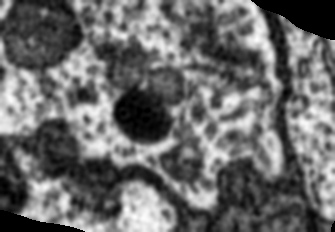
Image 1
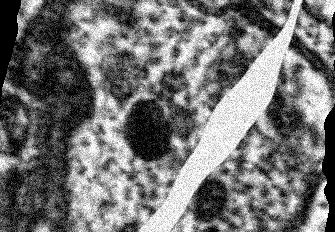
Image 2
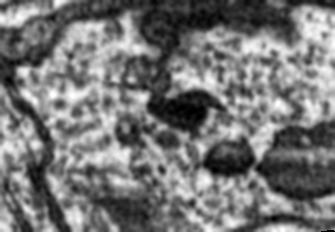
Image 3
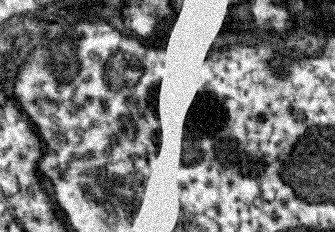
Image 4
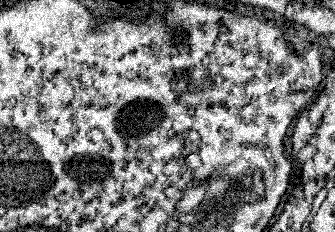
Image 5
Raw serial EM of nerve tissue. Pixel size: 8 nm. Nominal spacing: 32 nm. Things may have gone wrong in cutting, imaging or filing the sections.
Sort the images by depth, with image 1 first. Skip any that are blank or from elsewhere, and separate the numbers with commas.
1, 4, 2, 3, 5

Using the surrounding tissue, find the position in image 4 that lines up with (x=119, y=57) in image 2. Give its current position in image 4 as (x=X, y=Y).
(x=105, y=65)

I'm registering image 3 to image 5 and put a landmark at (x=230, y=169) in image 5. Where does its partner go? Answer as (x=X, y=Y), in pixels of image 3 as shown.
(x=102, y=173)

